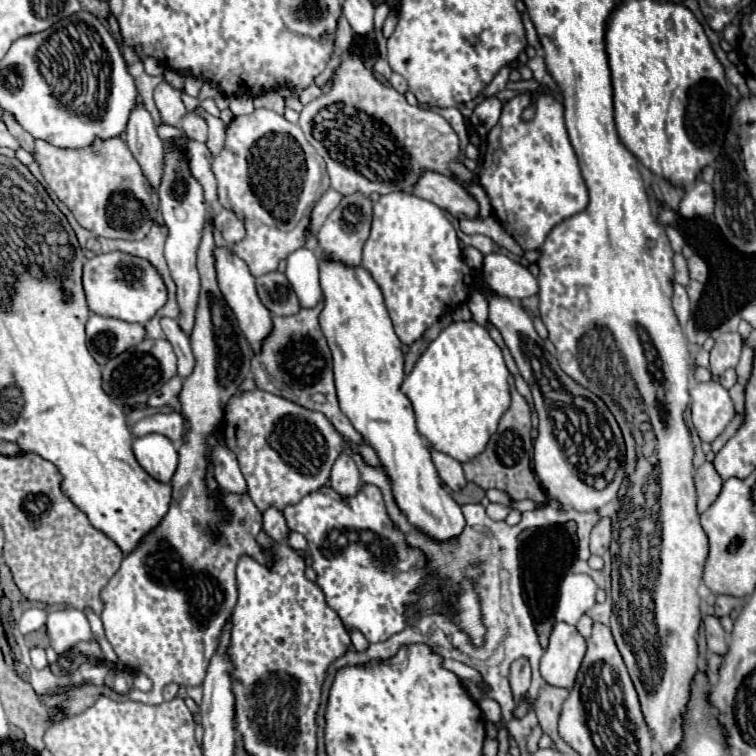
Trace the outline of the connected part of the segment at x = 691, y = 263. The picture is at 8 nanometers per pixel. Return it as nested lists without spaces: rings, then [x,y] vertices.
[[[694,254],[688,260],[688,268],[690,268],[690,278],[692,280],[698,280],[702,284],[708,280],[708,266],[706,266],[706,262],[698,254]]]

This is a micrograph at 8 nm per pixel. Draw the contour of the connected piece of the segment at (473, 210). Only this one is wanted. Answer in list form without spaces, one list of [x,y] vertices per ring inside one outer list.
[[[424,170],[418,182],[414,184],[414,194],[424,200],[434,202],[436,206],[450,212],[458,220],[476,218],[478,214],[476,200],[470,198],[460,184],[456,184],[452,178],[440,172]]]

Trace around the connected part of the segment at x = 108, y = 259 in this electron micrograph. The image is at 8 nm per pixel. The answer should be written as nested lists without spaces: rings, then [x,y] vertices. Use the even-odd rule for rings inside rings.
[[[124,252],[98,254],[86,260],[82,280],[84,280],[88,308],[100,316],[114,316],[126,322],[146,324],[166,302],[166,288],[158,272],[154,272],[154,266],[142,258]],[[126,268],[128,268],[128,278],[126,278]]]

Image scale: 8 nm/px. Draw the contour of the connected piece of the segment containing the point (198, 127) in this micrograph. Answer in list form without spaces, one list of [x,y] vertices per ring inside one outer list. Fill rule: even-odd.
[[[186,114],[180,122],[180,128],[186,132],[188,138],[196,140],[196,142],[204,142],[206,140],[206,132],[208,132],[208,126],[204,122],[204,118],[200,118],[198,114]]]

